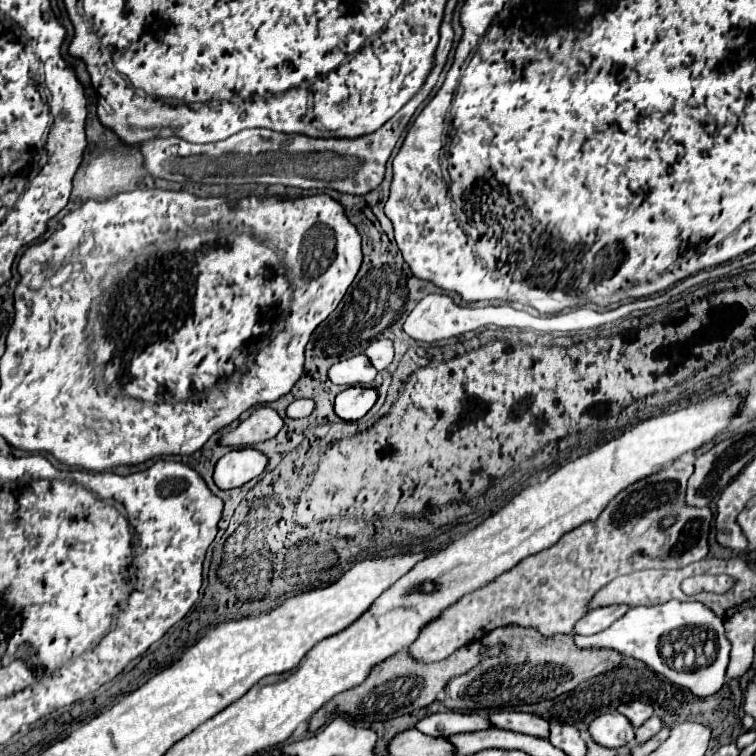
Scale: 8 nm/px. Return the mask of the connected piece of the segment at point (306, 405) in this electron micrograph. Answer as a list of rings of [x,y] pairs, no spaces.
[[[296,399],[294,403],[288,405],[286,417],[288,419],[304,419],[314,411],[314,401],[312,399]]]

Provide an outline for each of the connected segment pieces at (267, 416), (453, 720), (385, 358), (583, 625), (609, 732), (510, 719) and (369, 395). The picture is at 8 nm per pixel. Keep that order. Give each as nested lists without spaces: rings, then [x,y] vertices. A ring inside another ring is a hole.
[[[260,407],[246,421],[242,421],[236,429],[224,433],[218,443],[234,447],[234,449],[254,447],[260,441],[276,437],[280,429],[282,429],[282,419],[278,417],[278,413],[270,407]]]
[[[444,711],[444,713],[434,713],[416,723],[416,729],[432,735],[432,737],[448,737],[454,733],[462,731],[478,731],[486,729],[490,723],[486,717],[480,715],[466,715],[466,713],[456,713],[456,711]]]
[[[382,339],[382,341],[372,341],[372,343],[366,347],[364,355],[368,357],[370,365],[372,365],[376,371],[382,371],[382,369],[386,369],[386,367],[392,363],[392,359],[394,359],[392,341],[386,341],[386,339]]]
[[[608,605],[608,607],[598,607],[598,609],[590,611],[582,621],[578,621],[578,625],[574,627],[574,633],[582,633],[582,635],[600,633],[602,629],[610,627],[616,619],[620,619],[628,609],[630,609],[630,605]]]
[[[606,713],[606,715],[596,717],[590,723],[588,731],[598,745],[610,747],[610,749],[618,749],[618,747],[624,747],[634,741],[632,723],[620,713],[614,713],[614,715]]]
[[[518,711],[494,713],[488,717],[488,721],[498,729],[508,729],[508,731],[526,733],[526,735],[544,737],[544,739],[546,739],[546,733],[550,727],[542,717],[538,717],[534,713],[518,713]]]
[[[346,387],[338,393],[336,399],[336,415],[344,421],[356,421],[364,417],[378,399],[378,391],[372,387]]]

